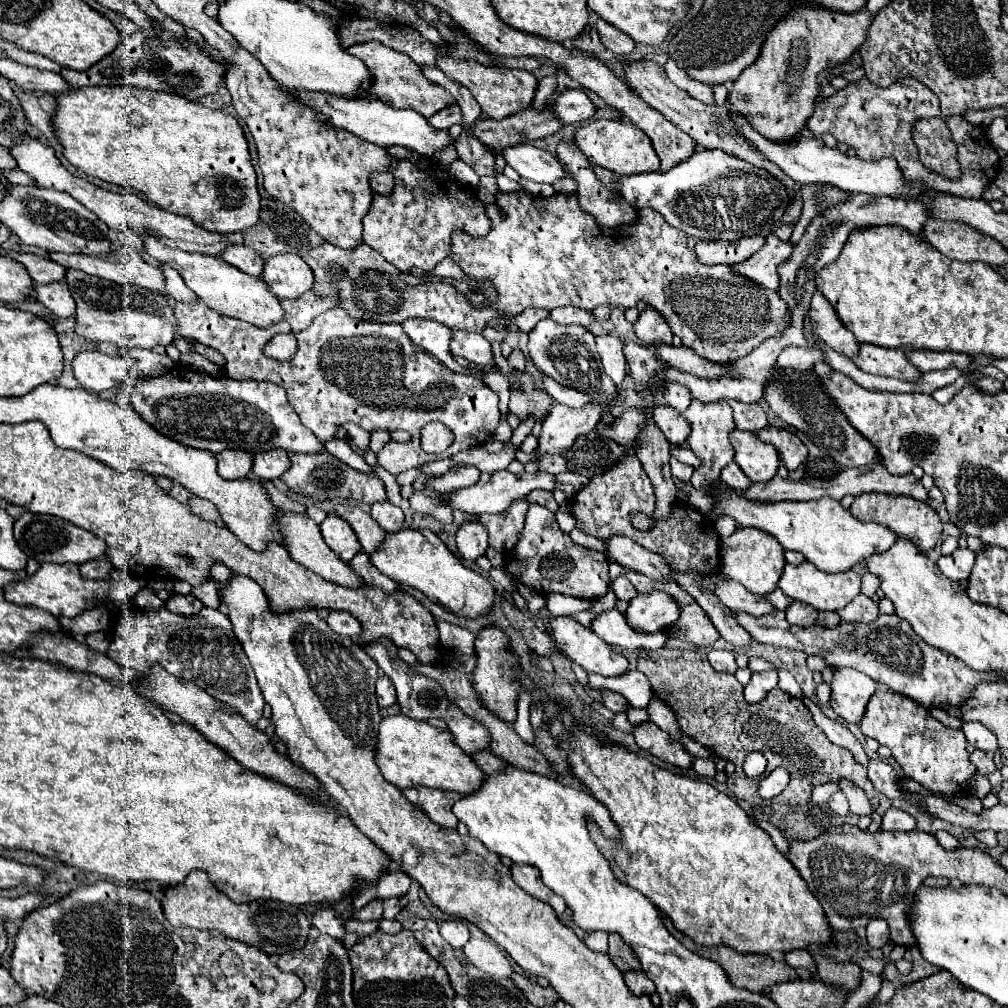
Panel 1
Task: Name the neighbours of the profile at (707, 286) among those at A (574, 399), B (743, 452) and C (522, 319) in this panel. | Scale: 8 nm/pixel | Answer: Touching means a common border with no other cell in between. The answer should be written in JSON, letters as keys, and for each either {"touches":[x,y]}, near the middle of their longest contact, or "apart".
{"A":"apart","B":"apart","C":{"touches":[530,307]}}

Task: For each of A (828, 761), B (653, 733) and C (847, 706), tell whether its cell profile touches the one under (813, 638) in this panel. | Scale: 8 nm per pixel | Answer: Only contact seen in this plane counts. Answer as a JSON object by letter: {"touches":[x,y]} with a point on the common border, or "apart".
{"A":"apart","B":"apart","C":{"touches":[859,671]}}

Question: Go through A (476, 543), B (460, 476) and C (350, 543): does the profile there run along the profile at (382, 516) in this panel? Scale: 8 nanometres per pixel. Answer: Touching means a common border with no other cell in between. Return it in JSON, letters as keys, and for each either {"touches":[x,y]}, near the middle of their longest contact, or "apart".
{"A":"apart","B":"apart","C":"apart"}

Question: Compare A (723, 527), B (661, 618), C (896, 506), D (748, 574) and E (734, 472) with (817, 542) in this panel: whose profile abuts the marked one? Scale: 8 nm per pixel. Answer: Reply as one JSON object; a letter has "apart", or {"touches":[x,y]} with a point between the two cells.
{"A":{"touches":[728,518]},"B":"apart","C":{"touches":[871,522]},"D":{"touches":[767,533]},"E":{"touches":[729,485]}}

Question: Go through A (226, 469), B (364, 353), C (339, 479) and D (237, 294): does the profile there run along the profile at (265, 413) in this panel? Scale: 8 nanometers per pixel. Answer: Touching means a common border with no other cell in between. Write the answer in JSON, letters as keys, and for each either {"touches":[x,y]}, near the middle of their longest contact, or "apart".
{"A":{"touches":[235,448]},"B":{"touches":[286,398]},"C":{"touches":[306,453]},"D":"apart"}

